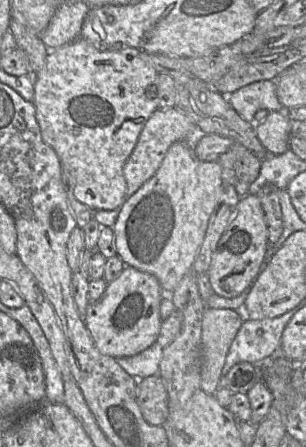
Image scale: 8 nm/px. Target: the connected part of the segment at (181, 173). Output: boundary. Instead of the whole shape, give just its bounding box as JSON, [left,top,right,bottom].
[112,141,223,294]

